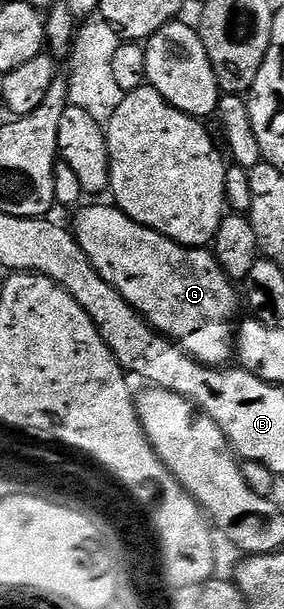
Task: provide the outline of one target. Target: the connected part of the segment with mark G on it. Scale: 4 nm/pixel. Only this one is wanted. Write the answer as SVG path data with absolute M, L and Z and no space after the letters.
M115 205L83 207L75 212L76 220L70 223L70 230L98 274L135 311L139 311L159 334L171 339L184 354L191 355L205 367L227 364L224 362L231 360L234 355L234 324L237 322L236 310L242 307L242 299L237 288L236 291L232 288L235 287L233 280L222 270L215 254L202 247L183 247L154 229L135 223L127 213Z

